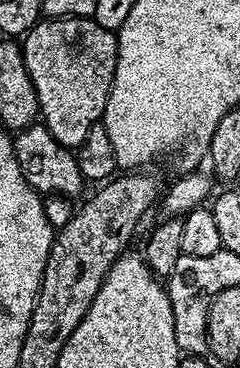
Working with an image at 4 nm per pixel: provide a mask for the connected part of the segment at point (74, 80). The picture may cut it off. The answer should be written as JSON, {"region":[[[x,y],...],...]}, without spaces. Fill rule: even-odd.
{"region":[[[56,17],[40,19],[22,38],[21,48],[29,79],[33,79],[33,87],[37,91],[42,124],[46,125],[59,145],[72,151],[78,149],[85,135],[89,135],[89,127],[100,124],[103,120],[117,67],[118,36],[90,17]]]}

